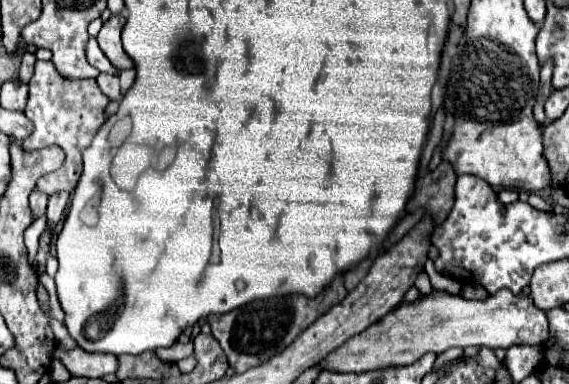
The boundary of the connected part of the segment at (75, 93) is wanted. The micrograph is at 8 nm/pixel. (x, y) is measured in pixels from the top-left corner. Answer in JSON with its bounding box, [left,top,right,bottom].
[22,60,110,196]

